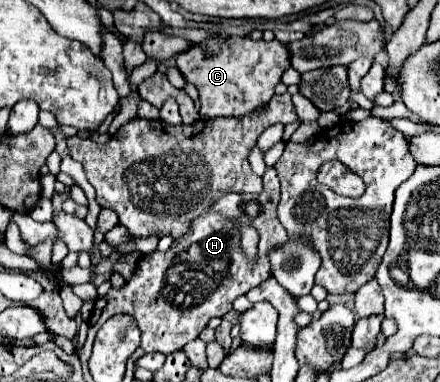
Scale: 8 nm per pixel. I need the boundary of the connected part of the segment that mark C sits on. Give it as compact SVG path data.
M229 37L229 39L207 39L205 43L201 43L201 45L191 45L191 49L189 51L185 51L185 53L179 53L177 55L177 69L181 71L181 75L185 77L185 81L187 83L193 83L193 85L197 85L197 89L199 89L199 95L201 95L201 109L199 109L199 113L201 113L201 119L211 119L211 117L229 117L229 115L235 115L235 117L239 117L239 115L247 115L247 113L251 113L251 111L255 111L255 109L259 109L259 107L263 107L273 95L275 95L275 85L281 81L281 75L283 75L283 71L285 69L289 69L289 51L287 51L287 47L283 45L283 43L279 43L277 39L273 39L271 43L267 43L267 41L253 41L253 39L249 39L249 37Z

